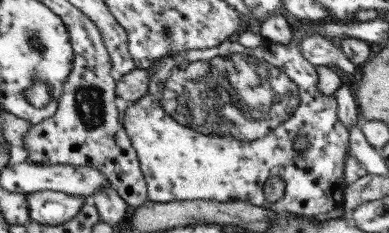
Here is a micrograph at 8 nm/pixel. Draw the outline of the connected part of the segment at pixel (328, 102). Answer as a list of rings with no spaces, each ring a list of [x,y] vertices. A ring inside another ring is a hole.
[[[296,21],[291,22],[290,27],[292,37],[286,45],[264,40],[254,48],[246,48],[231,38],[211,48],[168,54],[145,69],[148,71],[148,91],[136,102],[128,103],[120,123],[135,151],[150,201],[245,201],[262,208],[270,208],[274,212],[290,212],[303,216],[324,214],[342,206],[342,193],[346,186],[343,168],[346,150],[349,150],[349,133],[336,118],[337,102],[334,98],[323,97],[316,89],[316,70],[298,49],[298,43],[309,36],[308,32],[300,30]],[[233,53],[246,54],[269,62],[296,85],[299,103],[287,121],[280,123],[262,138],[245,141],[197,133],[183,127],[182,119],[180,123],[176,123],[162,110],[162,86],[172,67],[193,61],[208,61],[213,57],[225,57]],[[300,136],[308,143],[302,153],[292,147]],[[268,177],[279,177],[284,182],[284,194],[274,202],[268,202],[262,196],[262,185]]]

